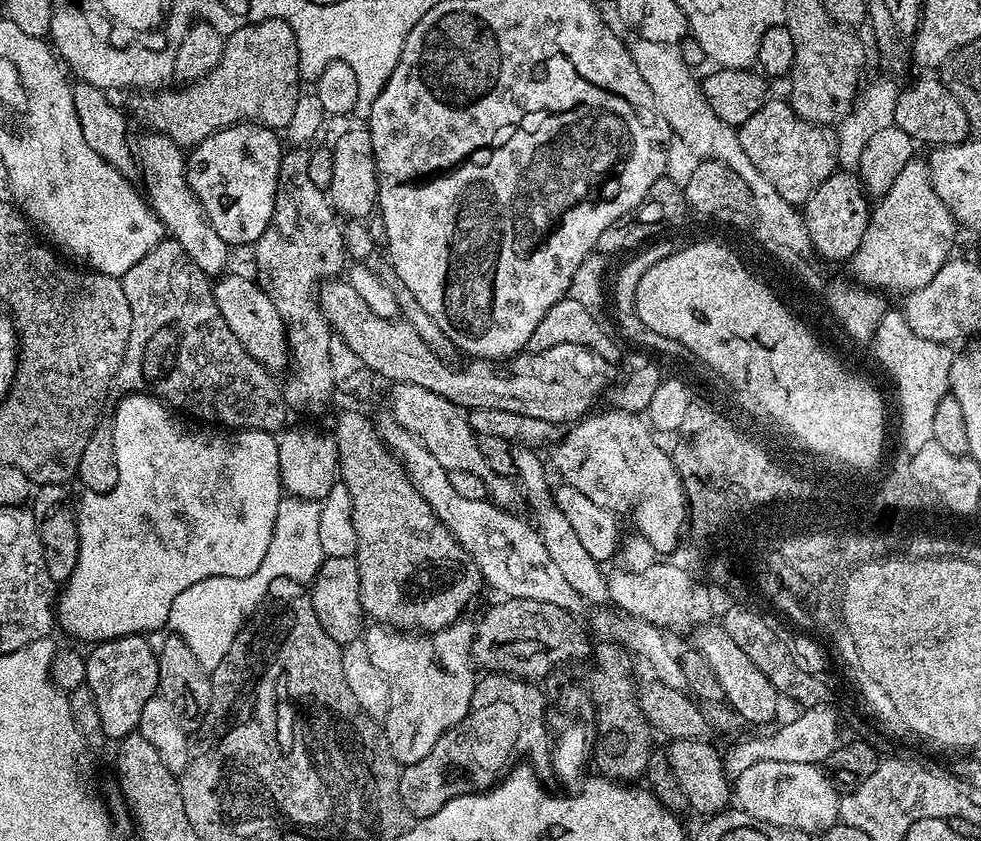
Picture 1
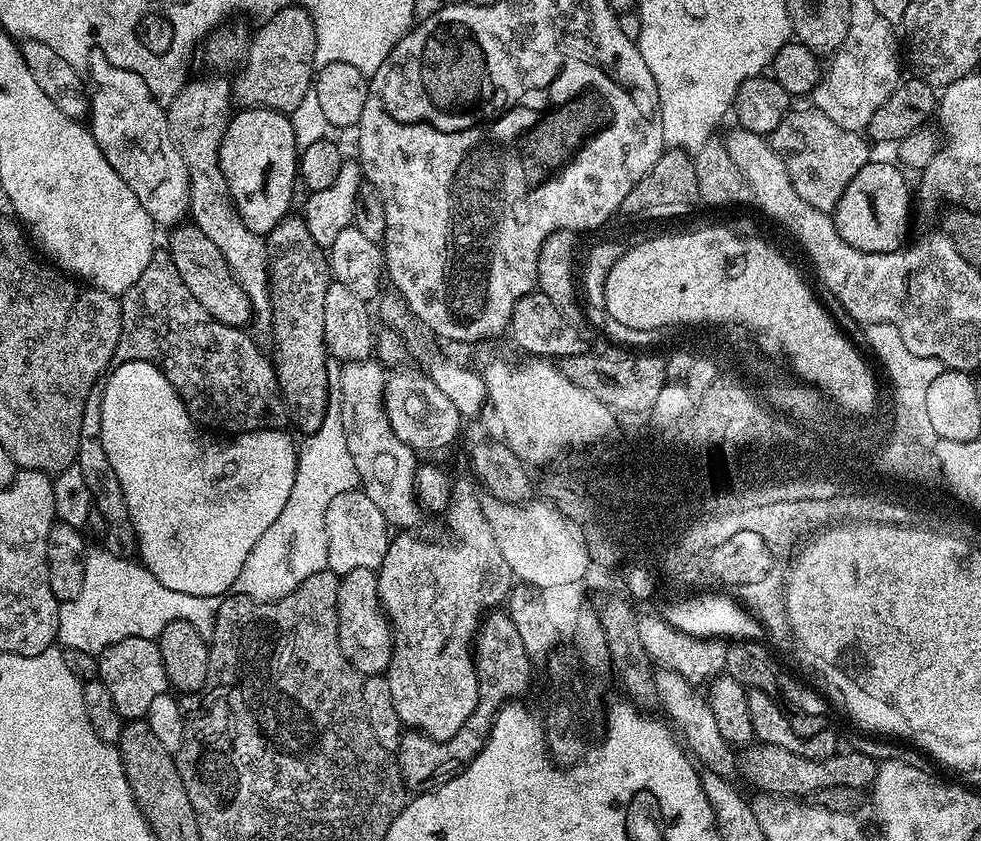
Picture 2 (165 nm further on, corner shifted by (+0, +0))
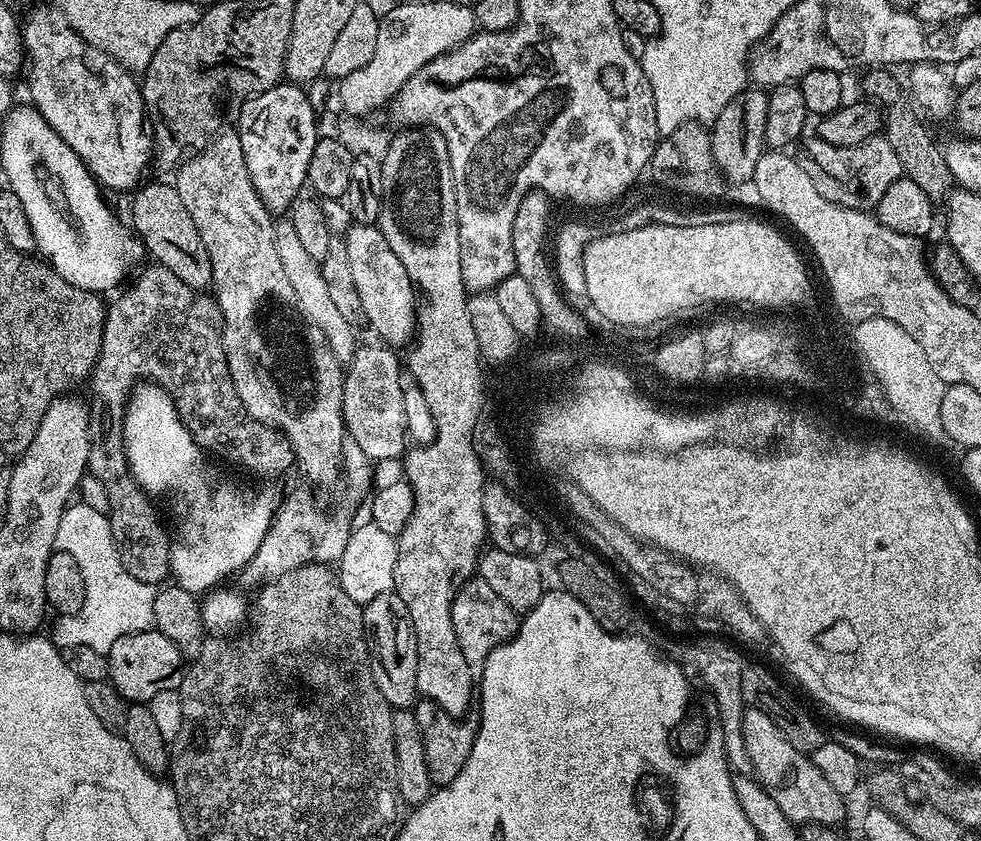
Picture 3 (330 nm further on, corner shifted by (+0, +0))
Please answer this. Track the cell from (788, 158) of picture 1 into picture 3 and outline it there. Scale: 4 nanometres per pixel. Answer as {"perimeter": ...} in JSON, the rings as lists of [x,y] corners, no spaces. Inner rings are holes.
{"perimeter":[[[812,134],[799,148],[798,159],[802,170],[806,170],[806,175],[810,177],[810,182],[814,182],[818,194],[822,194],[826,202],[834,202],[838,206],[859,212],[871,213],[875,210],[882,202],[882,194],[886,194],[892,183],[902,176],[894,146],[890,146],[890,142],[880,134],[869,136],[853,148],[822,142],[819,136]]]}

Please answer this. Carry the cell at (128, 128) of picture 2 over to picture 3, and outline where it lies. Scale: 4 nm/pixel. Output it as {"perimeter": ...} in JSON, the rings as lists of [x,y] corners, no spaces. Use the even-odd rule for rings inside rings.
{"perimeter":[[[40,8],[30,13],[28,21],[22,24],[31,107],[36,108],[56,131],[58,138],[62,138],[62,142],[78,154],[97,184],[105,189],[113,188],[116,192],[135,189],[145,179],[144,167],[149,167],[153,155],[153,141],[146,131],[141,85],[128,69],[114,62],[102,50],[87,44],[70,25],[64,23],[59,11],[51,11]]]}

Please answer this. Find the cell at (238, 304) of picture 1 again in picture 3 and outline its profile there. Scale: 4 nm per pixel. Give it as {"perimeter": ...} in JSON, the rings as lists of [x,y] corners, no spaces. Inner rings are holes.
{"perimeter":[[[149,182],[143,183],[132,194],[134,196],[130,204],[131,229],[139,238],[143,249],[147,253],[150,252],[150,258],[155,263],[166,266],[186,286],[192,289],[207,289],[212,283],[210,260],[189,210],[183,205],[173,183]]]}

